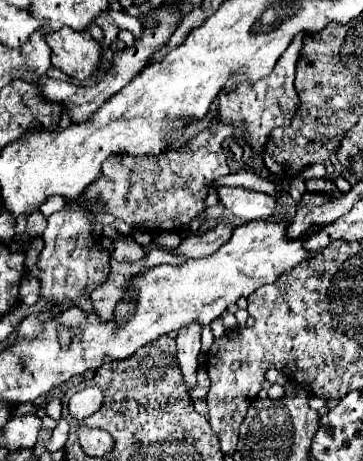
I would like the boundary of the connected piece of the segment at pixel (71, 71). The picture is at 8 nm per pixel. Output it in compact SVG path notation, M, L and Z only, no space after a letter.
M68 26L46 36L52 48L52 66L66 72L70 78L86 80L98 68L100 44L88 32L76 32Z

